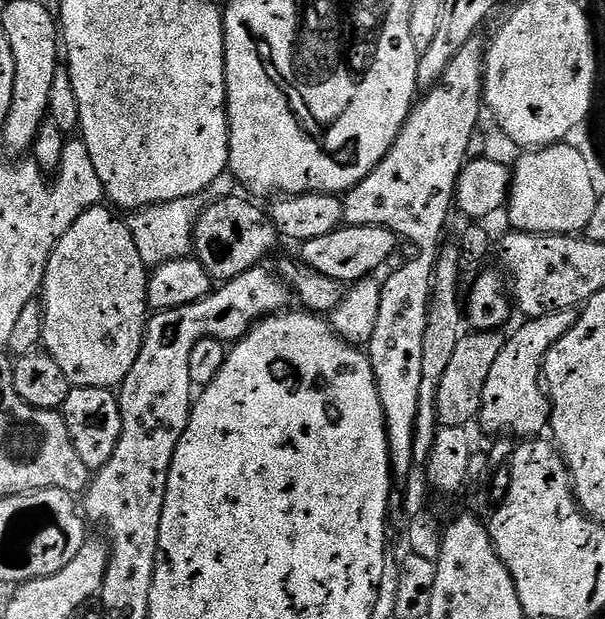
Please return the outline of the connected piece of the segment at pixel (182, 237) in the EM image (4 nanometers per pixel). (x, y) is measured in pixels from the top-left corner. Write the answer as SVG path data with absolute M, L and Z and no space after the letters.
M232 172L220 174L207 190L179 201L160 203L157 206L145 207L128 216L131 237L135 237L135 249L139 249L139 257L146 268L152 269L172 259L184 259L193 251L193 230L197 218L216 200L226 199L236 194L237 182Z

